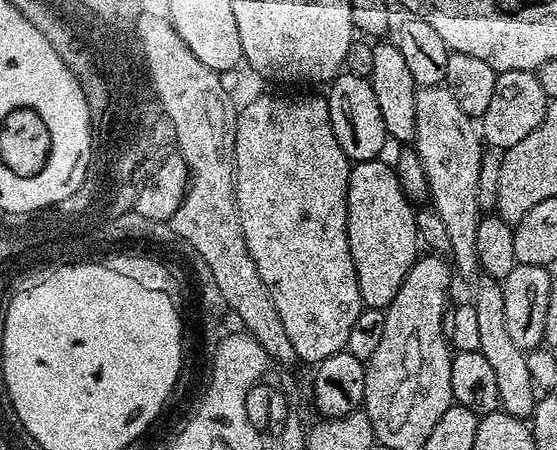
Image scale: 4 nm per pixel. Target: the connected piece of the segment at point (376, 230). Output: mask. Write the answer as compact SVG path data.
M379 217L379 219L347 219L347 240L357 269L357 285L361 289L364 308L385 309L397 297L397 289L405 281L409 269L420 258L419 223L417 217Z

